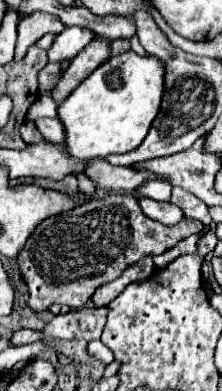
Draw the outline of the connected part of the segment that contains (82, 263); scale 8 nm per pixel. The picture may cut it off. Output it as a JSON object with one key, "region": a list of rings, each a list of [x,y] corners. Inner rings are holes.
{"region":[[[111,194],[103,200],[91,200],[83,206],[77,206],[75,210],[57,214],[55,218],[47,218],[39,228],[31,234],[29,242],[25,244],[25,250],[19,254],[19,266],[23,280],[29,288],[29,302],[27,306],[35,312],[47,310],[51,304],[67,304],[71,308],[81,308],[85,302],[93,296],[93,292],[105,284],[115,280],[127,266],[135,264],[147,254],[163,254],[165,250],[173,248],[179,240],[197,234],[203,230],[201,222],[195,222],[191,218],[185,218],[177,226],[163,226],[159,222],[153,222],[141,212],[139,200],[131,194]]]}

